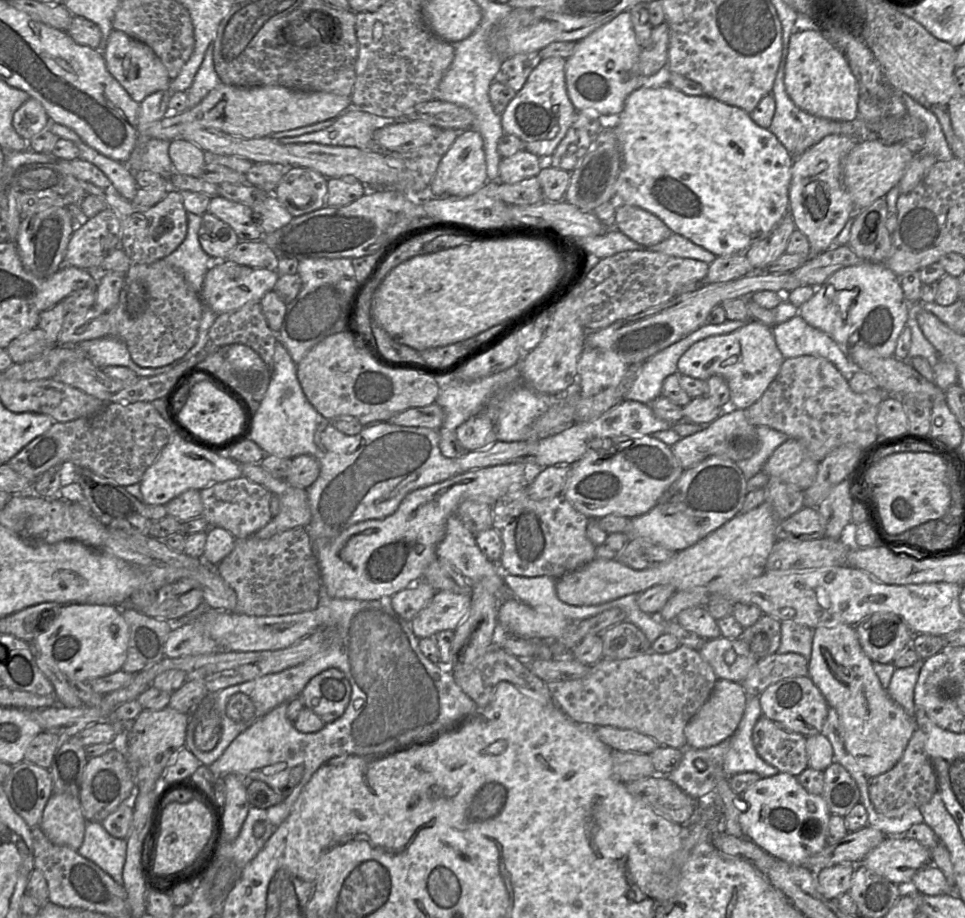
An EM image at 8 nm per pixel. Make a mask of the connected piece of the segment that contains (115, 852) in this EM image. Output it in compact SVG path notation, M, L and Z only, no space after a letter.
M87 821L84 840L77 852L98 865L120 885L123 885L126 851L126 839L111 836L99 822Z

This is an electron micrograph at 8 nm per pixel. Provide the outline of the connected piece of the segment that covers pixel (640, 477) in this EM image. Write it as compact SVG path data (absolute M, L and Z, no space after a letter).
M651 435L612 438L611 448L588 452L569 467L561 495L588 518L617 515L632 519L643 515L684 471L670 447Z

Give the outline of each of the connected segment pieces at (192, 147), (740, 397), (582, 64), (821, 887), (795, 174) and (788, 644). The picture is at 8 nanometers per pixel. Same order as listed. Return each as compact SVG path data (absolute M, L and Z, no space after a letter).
M183 138L170 141L168 154L176 173L199 177L208 154L195 143Z
M750 321L731 333L710 336L693 344L678 360L677 373L704 381L712 376L723 377L730 389L729 408L746 410L762 397L784 360L772 327Z
M629 11L621 12L576 42L574 53L565 59L567 94L576 110L592 109L600 115L619 115L627 97L643 87L644 76L639 74L638 65L641 50Z
M843 862L815 873L816 885L822 896L828 901L835 901L847 893L855 867L854 863Z
M831 134L794 158L789 187L789 213L796 229L807 237L812 255L833 247L837 236L857 211L842 180L843 160L857 142L858 139L851 136Z
M793 620L781 621L781 642L777 654L798 653L808 661L812 653L814 629Z

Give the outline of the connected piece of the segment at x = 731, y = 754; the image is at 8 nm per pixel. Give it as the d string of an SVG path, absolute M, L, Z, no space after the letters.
M759 696L749 697L744 715L730 738L730 747L724 760L724 772L727 776L738 773L754 772L761 778L774 776L780 771L765 762L753 745L753 728L763 716Z

